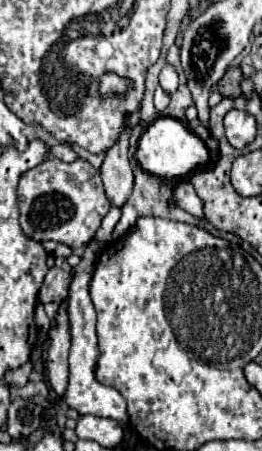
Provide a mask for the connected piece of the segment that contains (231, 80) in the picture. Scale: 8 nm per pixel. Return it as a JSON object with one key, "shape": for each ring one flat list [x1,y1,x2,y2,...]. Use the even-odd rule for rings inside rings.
{"shape":[[235,67,235,69,229,69,225,75,223,75,223,79,219,81,219,93,223,95,223,97,229,97,229,99,235,99,235,97,239,97,241,95,241,79,243,79,243,73,241,73,241,69,239,67]]}

